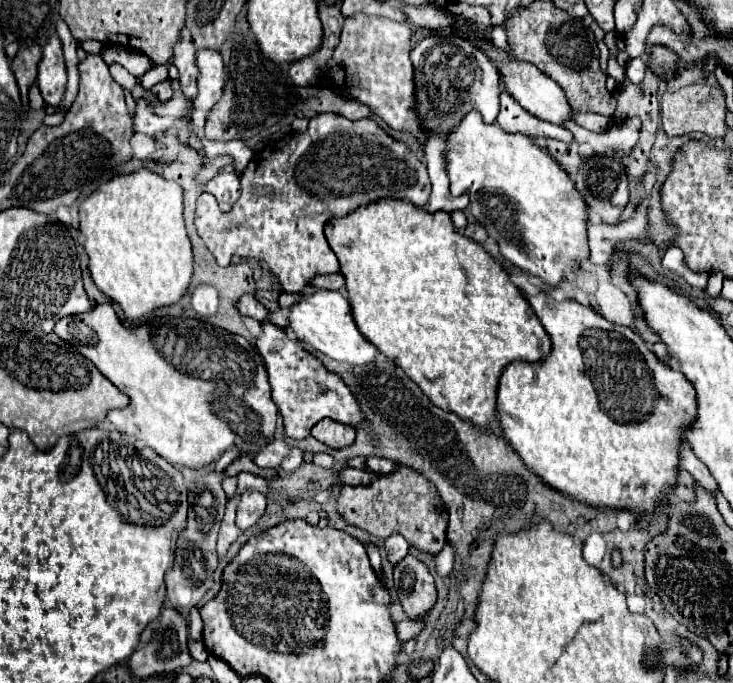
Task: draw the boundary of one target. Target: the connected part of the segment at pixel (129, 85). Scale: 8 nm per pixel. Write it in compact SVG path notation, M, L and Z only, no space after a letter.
M114 64L114 66L110 68L110 72L112 72L112 78L114 78L124 90L132 90L132 88L134 88L136 78L134 78L126 68L122 68L120 64Z

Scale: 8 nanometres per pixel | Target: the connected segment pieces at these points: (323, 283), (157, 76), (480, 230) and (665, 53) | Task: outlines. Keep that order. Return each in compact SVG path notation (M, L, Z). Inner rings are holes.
M336 272L336 274L326 274L326 276L314 276L308 284L310 284L310 286L314 286L314 288L340 290L340 288L344 286L344 280L342 280L342 276Z
M172 60L168 62L168 64L164 64L164 66L160 66L160 68L156 68L156 66L152 66L144 76L142 76L142 88L144 90L150 90L154 84L158 84L158 82L162 82L162 80L166 80L168 78L168 66L172 66Z
M468 224L468 226L466 226L466 230L464 230L464 234L466 234L470 240L478 242L478 244L482 244L482 242L488 238L486 228L484 228L482 224Z
M654 46L652 48L648 68L656 76L664 76L664 80L670 80L674 76L676 64L678 64L678 56L670 48L666 48L666 46Z

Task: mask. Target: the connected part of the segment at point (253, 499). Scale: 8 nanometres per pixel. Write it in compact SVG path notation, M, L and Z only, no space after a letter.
M244 490L240 494L240 504L236 510L236 526L240 530L248 530L250 526L254 526L266 512L268 500L264 498L262 492L258 490Z

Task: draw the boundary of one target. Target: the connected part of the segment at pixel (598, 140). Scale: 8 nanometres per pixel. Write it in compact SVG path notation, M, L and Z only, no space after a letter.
M626 118L616 124L612 124L604 132L590 132L574 122L566 122L566 128L574 134L578 144L594 144L596 148L610 148L616 154L628 156L636 144L638 144L638 130L640 130L640 118Z

